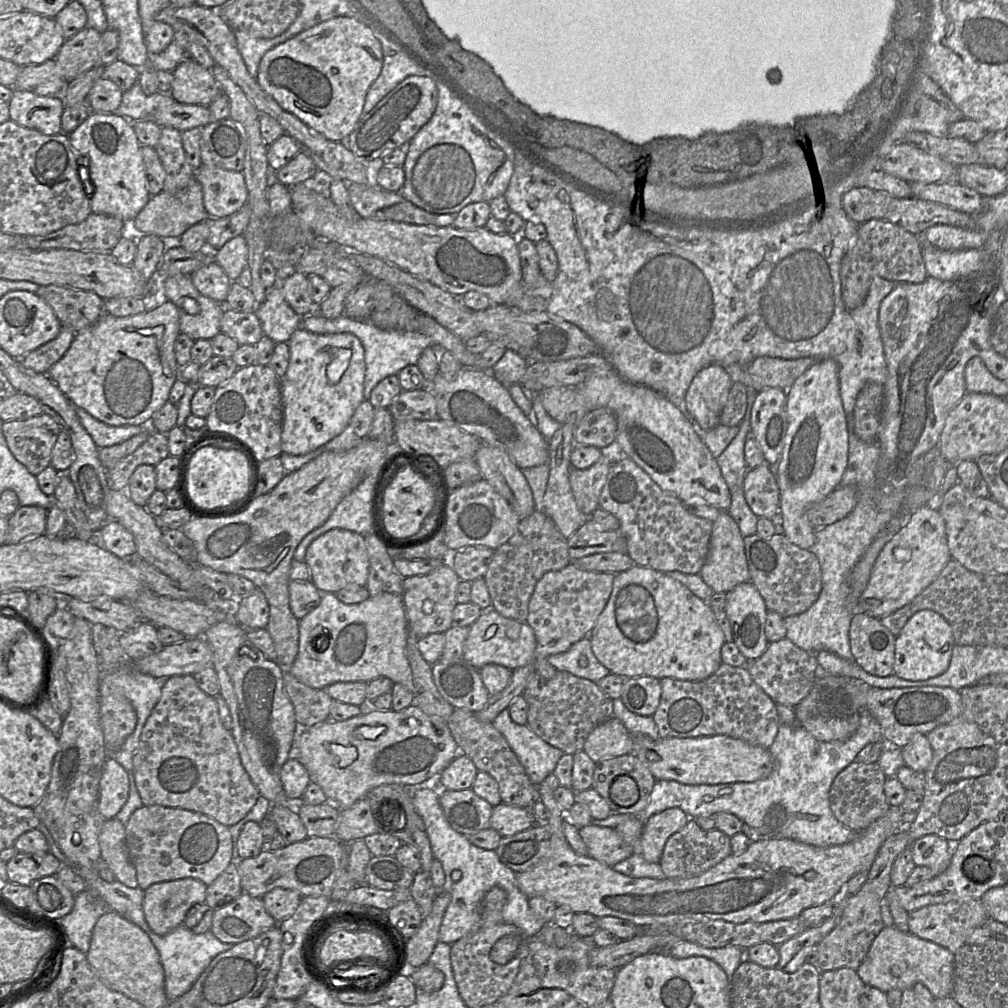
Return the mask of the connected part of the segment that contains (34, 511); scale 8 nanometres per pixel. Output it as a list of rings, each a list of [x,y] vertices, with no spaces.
[[[19,506],[8,518],[5,544],[17,544],[45,533],[48,510],[39,506]]]

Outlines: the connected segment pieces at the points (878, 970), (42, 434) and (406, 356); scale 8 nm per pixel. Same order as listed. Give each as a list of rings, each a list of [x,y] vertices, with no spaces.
[[[894,925],[885,926],[873,940],[856,971],[866,985],[886,993],[892,989],[903,991],[912,988],[916,983],[922,983],[935,998],[945,998],[953,993],[954,953],[910,932],[903,932]]]
[[[47,413],[2,424],[9,450],[35,476],[51,464],[52,449],[60,431],[60,425]]]
[[[311,313],[302,319],[300,328],[315,334],[351,333],[361,341],[366,364],[363,397],[368,401],[372,390],[379,382],[388,376],[397,375],[408,365],[416,365],[422,352],[434,345],[431,338],[422,333],[383,330],[368,320],[354,320],[344,314],[336,319],[327,319],[319,313]]]

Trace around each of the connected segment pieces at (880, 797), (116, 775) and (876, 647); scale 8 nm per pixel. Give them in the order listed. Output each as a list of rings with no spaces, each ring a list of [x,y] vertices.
[[[853,762],[834,779],[830,788],[830,808],[835,817],[848,829],[861,831],[884,816],[890,804],[884,793],[887,777],[878,762]]]
[[[105,760],[100,782],[98,808],[104,819],[117,815],[128,799],[129,780],[125,768],[116,760]]]
[[[856,612],[850,623],[849,640],[853,660],[864,671],[879,677],[893,674],[896,636],[880,619]]]

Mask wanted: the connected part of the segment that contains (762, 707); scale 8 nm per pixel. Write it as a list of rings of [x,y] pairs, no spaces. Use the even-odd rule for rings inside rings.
[[[722,663],[710,677],[701,681],[677,680],[670,677],[660,679],[661,697],[653,714],[659,738],[697,738],[726,735],[749,744],[769,749],[779,732],[780,720],[776,703],[753,681],[745,667],[734,667]]]

